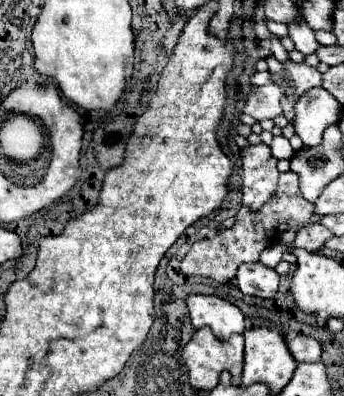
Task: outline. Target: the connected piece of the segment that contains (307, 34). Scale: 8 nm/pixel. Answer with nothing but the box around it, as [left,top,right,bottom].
[288,21,320,55]

